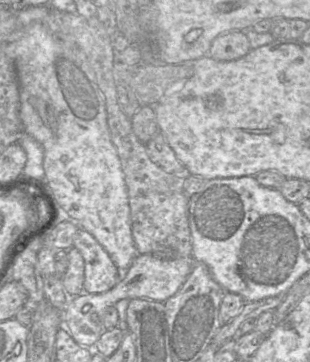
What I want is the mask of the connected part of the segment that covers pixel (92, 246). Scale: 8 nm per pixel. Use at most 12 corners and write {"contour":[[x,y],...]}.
{"contour":[[79,228],[73,247],[84,259],[87,293],[112,289],[123,272],[101,244]]}

